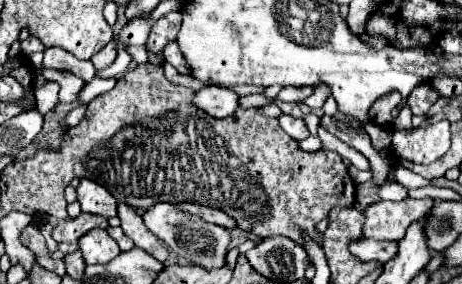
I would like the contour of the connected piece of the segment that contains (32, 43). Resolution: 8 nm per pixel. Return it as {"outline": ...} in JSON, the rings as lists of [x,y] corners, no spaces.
{"outline":[[[31,35],[31,37],[27,37],[27,39],[21,41],[21,49],[23,49],[25,55],[29,55],[29,51],[43,51],[43,43],[41,43],[39,37]]]}

